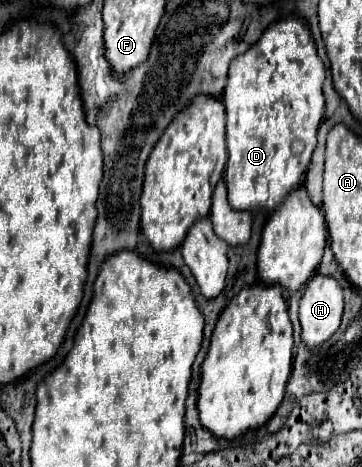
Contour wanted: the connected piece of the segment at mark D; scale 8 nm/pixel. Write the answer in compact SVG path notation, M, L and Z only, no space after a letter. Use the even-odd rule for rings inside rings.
M291 16L287 20L275 22L263 32L263 36L241 56L231 62L227 86L223 90L223 106L227 114L225 134L227 134L227 170L225 182L229 190L229 204L235 210L269 208L275 210L283 198L301 184L301 176L307 170L313 148L317 144L317 128L323 120L325 98L321 92L325 80L323 62L317 56L317 44L303 18ZM295 142L303 144L301 154L295 154Z

